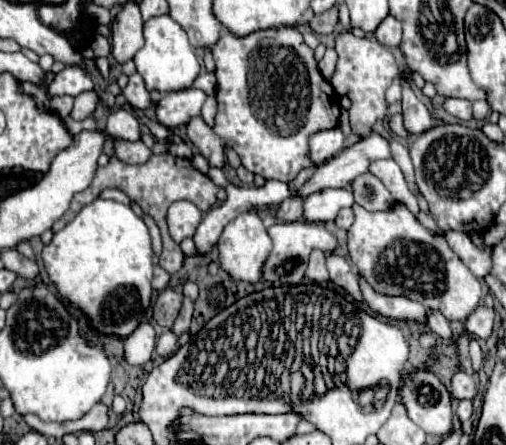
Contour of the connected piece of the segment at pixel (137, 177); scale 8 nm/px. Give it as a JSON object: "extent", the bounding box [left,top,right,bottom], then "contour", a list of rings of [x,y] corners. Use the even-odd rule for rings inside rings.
{"extent":[52,154,218,274],"contour":[[[152,154],[152,158],[146,164],[134,166],[134,164],[124,164],[114,156],[114,158],[110,158],[108,166],[98,168],[96,178],[92,180],[92,184],[84,192],[74,196],[68,212],[52,226],[52,230],[58,232],[60,228],[64,228],[80,212],[82,206],[86,206],[92,200],[96,200],[100,196],[100,192],[106,190],[106,188],[122,190],[132,202],[136,202],[144,212],[148,212],[156,220],[156,224],[160,228],[160,234],[162,234],[162,244],[164,244],[162,254],[160,254],[160,266],[170,274],[176,274],[180,270],[180,266],[184,262],[184,254],[182,254],[180,246],[168,234],[168,226],[166,226],[166,210],[168,210],[168,206],[172,202],[176,202],[176,200],[190,200],[190,202],[194,202],[198,208],[202,208],[206,212],[216,204],[216,190],[218,190],[218,186],[206,174],[196,170],[192,166],[192,162],[186,160],[186,158],[174,158],[174,156],[168,156],[168,154],[160,154],[160,156]]]}

